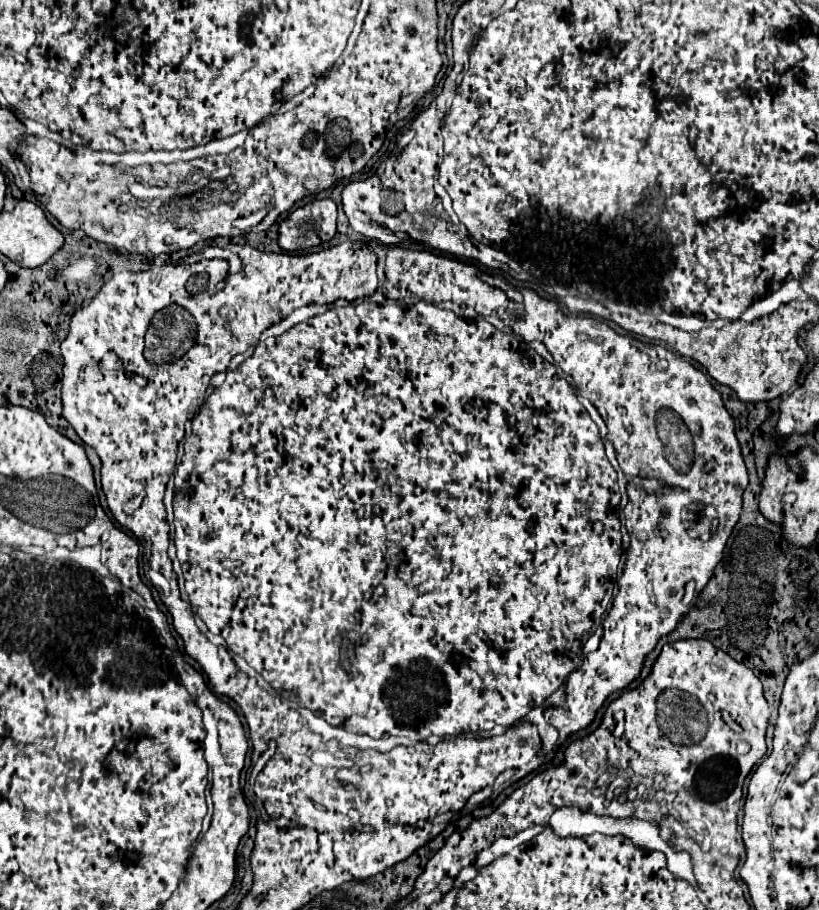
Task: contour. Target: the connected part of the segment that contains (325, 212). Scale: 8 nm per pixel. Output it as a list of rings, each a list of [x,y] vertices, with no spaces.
[[[332,198],[312,200],[292,214],[288,214],[278,226],[278,244],[286,252],[300,252],[320,246],[336,236],[338,208]]]

